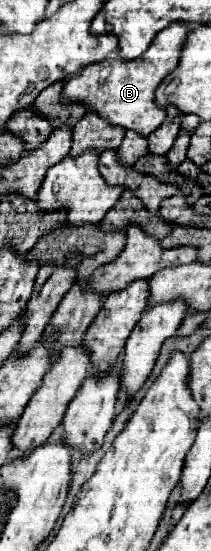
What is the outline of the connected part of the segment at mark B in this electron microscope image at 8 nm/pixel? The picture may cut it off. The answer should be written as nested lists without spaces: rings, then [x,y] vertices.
[[[174,21],[154,37],[146,53],[142,53],[132,61],[124,61],[116,57],[116,59],[104,59],[100,63],[86,65],[78,75],[70,77],[64,83],[62,101],[84,103],[86,109],[92,109],[98,115],[106,117],[108,123],[112,125],[132,129],[140,135],[150,135],[166,119],[166,111],[154,101],[154,91],[158,89],[162,79],[178,67],[186,37],[188,37],[188,23]]]

